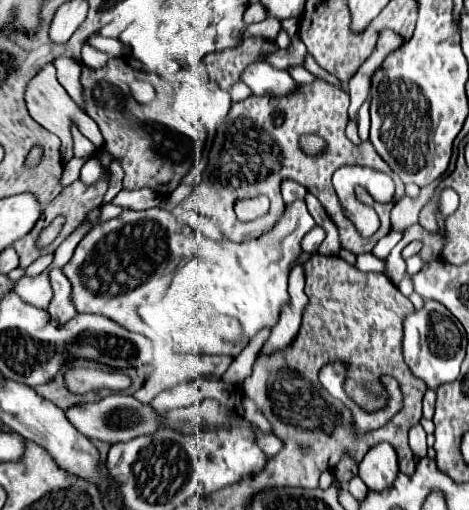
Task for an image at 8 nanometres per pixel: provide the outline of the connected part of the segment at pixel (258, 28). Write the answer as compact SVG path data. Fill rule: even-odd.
M267 16L263 22L249 24L243 34L245 34L245 36L261 36L261 38L267 38L267 40L275 42L275 38L277 38L277 34L279 34L279 20Z

